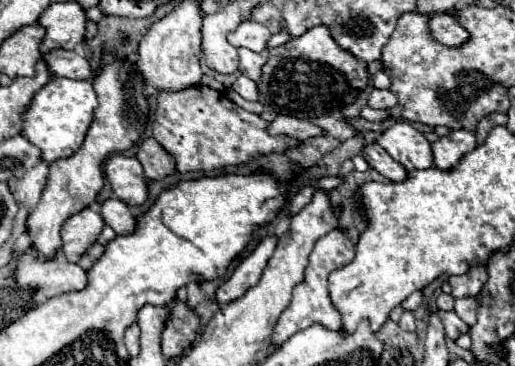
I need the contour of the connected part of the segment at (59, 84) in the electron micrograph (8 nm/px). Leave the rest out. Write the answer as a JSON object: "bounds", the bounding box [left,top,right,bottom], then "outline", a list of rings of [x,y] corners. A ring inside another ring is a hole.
{"bounds":[21,78,97,164],"outline":[[[53,78],[45,84],[31,100],[31,104],[23,112],[23,130],[21,134],[41,150],[41,158],[45,164],[51,164],[61,158],[69,158],[83,144],[85,132],[93,120],[93,110],[97,106],[97,98],[89,80],[69,80],[69,78]]]}

